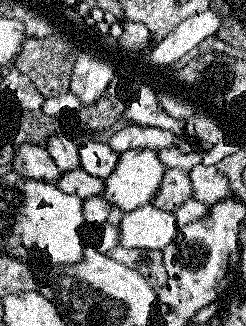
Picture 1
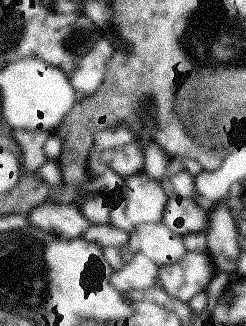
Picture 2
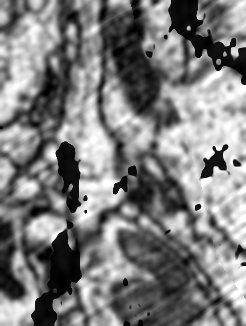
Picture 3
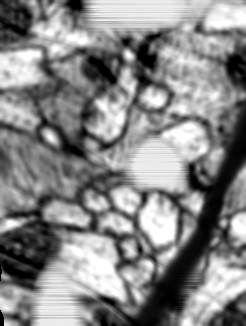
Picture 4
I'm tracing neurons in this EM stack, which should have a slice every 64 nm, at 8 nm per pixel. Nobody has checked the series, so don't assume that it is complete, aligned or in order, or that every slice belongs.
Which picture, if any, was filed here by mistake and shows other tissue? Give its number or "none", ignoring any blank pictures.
3

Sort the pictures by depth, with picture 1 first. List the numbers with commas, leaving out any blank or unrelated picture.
1, 4, 2

